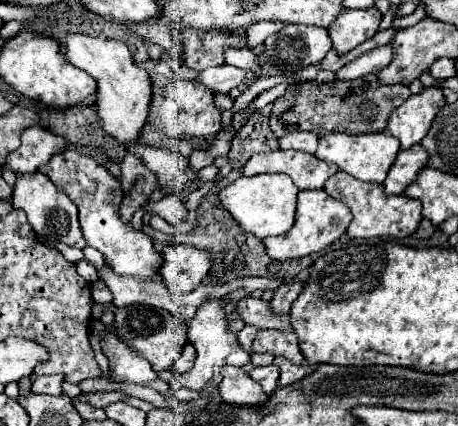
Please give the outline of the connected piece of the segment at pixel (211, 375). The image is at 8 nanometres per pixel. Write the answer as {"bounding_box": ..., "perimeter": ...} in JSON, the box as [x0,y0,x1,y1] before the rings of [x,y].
{"bounding_box":[174,296,250,390],"perimeter":[[[228,296],[218,300],[206,300],[196,310],[196,316],[188,322],[188,340],[198,350],[198,358],[194,362],[194,368],[186,374],[178,374],[174,380],[174,388],[188,388],[188,390],[202,390],[208,382],[218,384],[222,380],[222,366],[236,364],[242,366],[240,360],[250,360],[250,352],[246,352],[242,346],[238,346],[236,332],[228,330],[228,318],[226,318],[226,302]]]}

